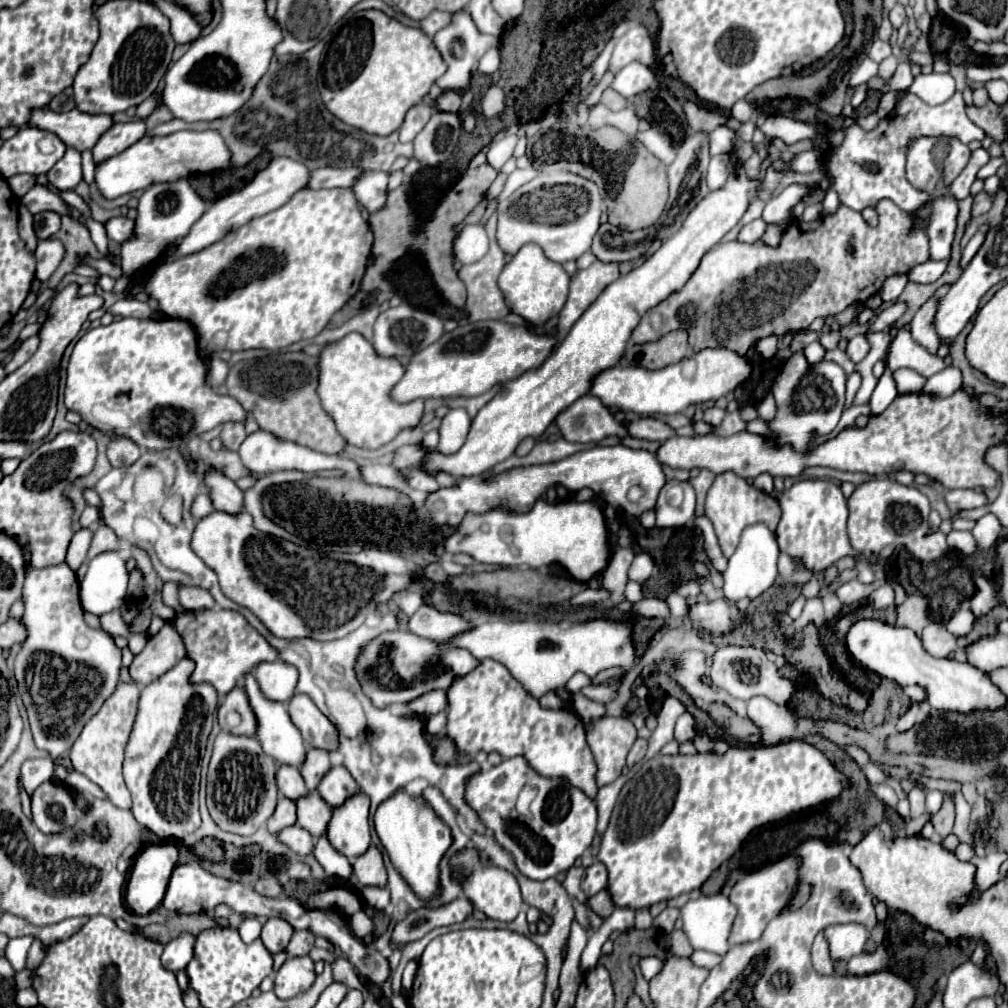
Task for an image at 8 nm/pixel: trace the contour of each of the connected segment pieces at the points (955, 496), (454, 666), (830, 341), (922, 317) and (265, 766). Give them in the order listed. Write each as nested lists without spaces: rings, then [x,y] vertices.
[[[946,490],[944,502],[948,504],[948,508],[952,512],[958,512],[962,508],[984,506],[986,496],[984,496],[984,492],[976,492],[976,490]]]
[[[404,628],[394,632],[384,632],[374,638],[360,654],[356,664],[356,674],[362,684],[364,694],[374,702],[374,706],[390,706],[394,702],[408,704],[410,700],[426,694],[430,690],[442,688],[446,690],[452,684],[454,676],[466,674],[480,662],[468,650],[462,648],[446,648],[438,642],[420,638],[416,634],[408,634]]]
[[[834,328],[832,332],[828,332],[828,334],[822,334],[822,336],[820,336],[820,344],[822,344],[826,350],[834,350],[834,348],[838,346],[840,338],[842,338],[842,332],[840,332],[838,328]]]
[[[944,284],[944,286],[940,286],[936,292],[934,292],[934,296],[930,298],[930,304],[926,302],[920,310],[926,310],[926,314],[924,312],[920,312],[914,320],[912,320],[912,336],[922,344],[922,346],[926,346],[932,354],[936,354],[936,348],[938,348],[938,344],[940,344],[940,338],[938,338],[938,334],[936,334],[936,328],[934,328],[934,318],[936,318],[936,310],[938,310],[938,306],[940,306],[940,302],[944,300],[944,296],[948,294],[948,290],[952,288],[952,284]]]
[[[220,732],[214,740],[214,752],[208,768],[208,810],[214,822],[226,830],[240,836],[254,834],[276,808],[276,762],[264,754],[258,738],[254,736],[234,736]]]

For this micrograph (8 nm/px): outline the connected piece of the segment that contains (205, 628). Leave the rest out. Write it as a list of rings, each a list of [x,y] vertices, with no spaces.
[[[186,610],[176,612],[174,618],[166,620],[180,634],[186,658],[190,658],[196,668],[190,674],[190,684],[208,682],[216,688],[218,696],[224,698],[236,682],[250,672],[258,662],[272,662],[278,658],[276,650],[248,624],[248,620],[236,610]]]

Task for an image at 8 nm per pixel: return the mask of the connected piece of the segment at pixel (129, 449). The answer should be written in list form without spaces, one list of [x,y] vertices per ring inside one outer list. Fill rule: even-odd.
[[[112,438],[106,454],[110,464],[114,468],[120,468],[120,466],[130,466],[132,462],[136,462],[140,458],[140,448],[128,438]]]

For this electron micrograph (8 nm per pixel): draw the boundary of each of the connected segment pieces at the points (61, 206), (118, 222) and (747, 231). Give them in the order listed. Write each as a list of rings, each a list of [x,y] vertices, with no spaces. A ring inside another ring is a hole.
[[[36,184],[24,198],[20,198],[20,202],[26,204],[32,214],[52,210],[60,216],[72,216],[68,204],[60,198],[60,194],[56,194],[52,190],[46,190],[42,184]]]
[[[114,216],[110,220],[104,222],[104,228],[106,228],[106,236],[114,242],[124,242],[132,236],[132,226],[134,222],[126,216]]]
[[[760,218],[760,220],[754,220],[754,222],[746,224],[746,226],[740,230],[738,240],[740,240],[740,242],[756,242],[756,240],[762,238],[762,234],[766,232],[766,228],[768,228],[768,224],[766,224],[762,218]]]

